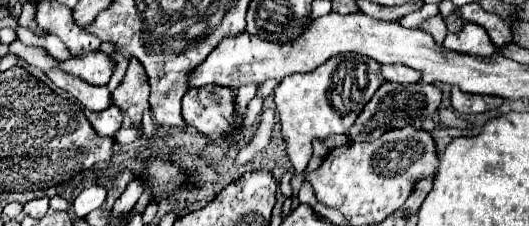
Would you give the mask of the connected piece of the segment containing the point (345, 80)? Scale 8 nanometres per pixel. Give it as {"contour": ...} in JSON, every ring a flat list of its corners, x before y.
{"contour":[[339,54,309,74,287,76,277,86,275,104,281,116,283,140,297,174,301,174,311,160,311,142,315,138,325,140,333,134,345,134,357,118,357,112,361,112,381,84,381,64,357,54]]}

